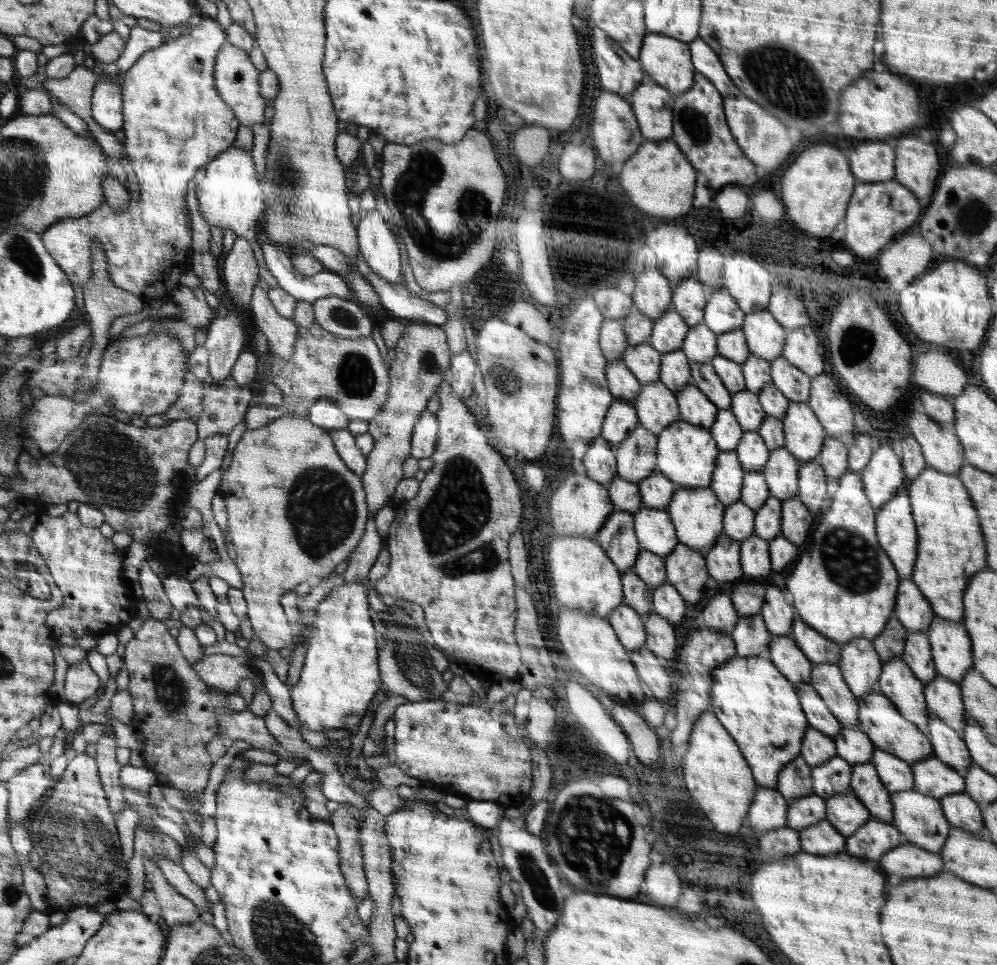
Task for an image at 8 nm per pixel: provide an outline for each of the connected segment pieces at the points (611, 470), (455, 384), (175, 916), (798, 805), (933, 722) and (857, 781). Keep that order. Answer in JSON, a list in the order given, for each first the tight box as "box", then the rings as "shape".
[{"box":[583,436,617,489],"shape":[[[602,436],[594,438],[588,446],[583,462],[587,476],[608,489],[617,476],[614,447]]]},{"box":[448,351,477,400],"shape":[[[468,351],[451,356],[448,383],[462,400],[474,393],[474,373],[477,371],[477,364]]]},{"box":[145,860,202,929],"shape":[[[145,860],[145,876],[146,880],[152,880],[154,885],[152,891],[156,894],[162,909],[159,920],[166,929],[175,924],[189,924],[200,917],[202,912],[199,908],[191,900],[174,890],[155,862]]]},{"box":[787,794,826,831],"shape":[[[815,794],[794,799],[788,805],[787,826],[800,831],[826,818],[825,801]]]},{"box":[928,711,974,778],"shape":[[[932,711],[928,714],[928,724],[929,739],[934,752],[932,755],[965,778],[969,766],[974,762],[961,734],[946,725]]]},{"box":[851,762,893,823],"shape":[[[871,762],[853,766],[851,790],[870,811],[870,815],[884,823],[893,822],[891,794],[880,782],[878,773]]]}]

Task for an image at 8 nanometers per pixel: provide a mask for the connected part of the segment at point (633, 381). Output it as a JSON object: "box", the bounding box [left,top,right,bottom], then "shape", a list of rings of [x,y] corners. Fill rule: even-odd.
{"box":[605,359,642,404],"shape":[[[623,359],[614,363],[606,362],[605,375],[609,391],[615,400],[635,404],[636,397],[639,395],[642,385],[628,370],[626,365],[624,365]]]}

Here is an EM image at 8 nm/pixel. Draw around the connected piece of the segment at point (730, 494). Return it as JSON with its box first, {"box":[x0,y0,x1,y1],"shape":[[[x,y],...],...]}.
{"box":[709,450,744,507],"shape":[[[735,450],[719,451],[709,488],[725,507],[730,506],[740,501],[744,475]]]}

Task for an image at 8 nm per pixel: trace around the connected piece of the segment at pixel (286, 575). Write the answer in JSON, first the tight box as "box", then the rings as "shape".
{"box":[217,414,369,653],"shape":[[[287,414],[266,426],[246,431],[234,448],[230,467],[226,471],[222,471],[222,474],[217,494],[222,496],[224,502],[226,502],[227,528],[231,536],[231,543],[235,546],[237,552],[234,561],[242,575],[243,588],[241,591],[247,602],[247,616],[251,622],[250,626],[254,630],[254,636],[259,638],[262,644],[272,650],[284,653],[289,650],[291,644],[295,641],[295,636],[293,622],[286,618],[284,609],[280,605],[280,598],[283,594],[294,590],[298,584],[306,581],[310,576],[320,578],[328,576],[338,564],[347,560],[349,554],[358,546],[364,534],[369,513],[361,477],[354,474],[340,459],[327,429],[312,424],[306,416],[296,416],[295,414]]]}

